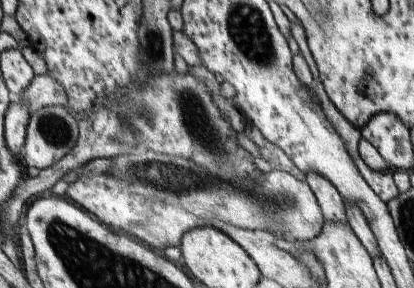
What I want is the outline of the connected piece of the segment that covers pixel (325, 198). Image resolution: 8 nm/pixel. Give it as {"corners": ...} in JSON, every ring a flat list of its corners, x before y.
{"corners":[[306,173,305,182,314,192,325,221,347,221,343,197,330,181,320,173]]}

